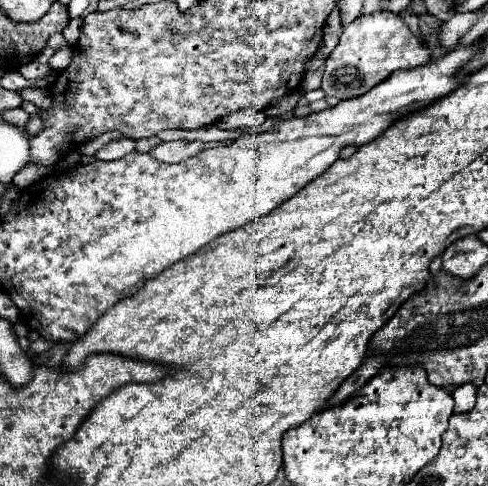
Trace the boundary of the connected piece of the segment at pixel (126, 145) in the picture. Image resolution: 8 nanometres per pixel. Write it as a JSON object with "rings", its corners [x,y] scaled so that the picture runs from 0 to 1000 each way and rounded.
{"rings":[[[250,282],[250,286],[225,290],[221,298],[213,298],[193,323],[205,331],[238,331],[238,327],[250,327],[254,319],[262,319],[266,311],[275,311],[275,290]]]}

